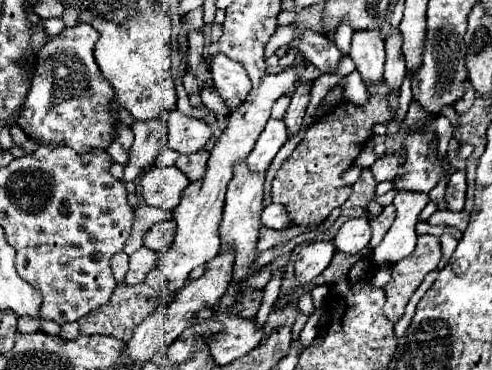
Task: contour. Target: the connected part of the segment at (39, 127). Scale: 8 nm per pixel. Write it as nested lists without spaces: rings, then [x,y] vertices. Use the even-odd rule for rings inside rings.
[[[76,23],[74,27],[64,27],[62,33],[40,49],[32,87],[18,117],[18,125],[28,137],[40,139],[42,145],[64,143],[80,155],[92,147],[110,145],[112,123],[118,117],[106,109],[114,101],[114,89],[94,61],[94,45],[98,39],[100,35],[90,23]]]

